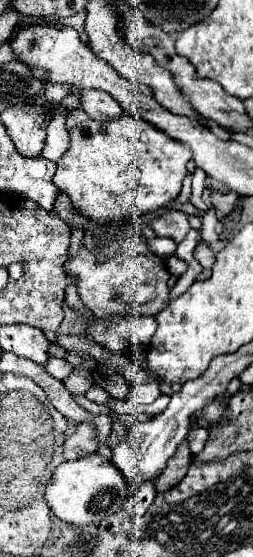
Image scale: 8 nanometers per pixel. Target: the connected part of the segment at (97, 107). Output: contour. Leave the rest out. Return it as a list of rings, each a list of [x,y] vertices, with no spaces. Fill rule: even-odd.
[[[83,90],[81,92],[81,108],[93,118],[93,120],[111,120],[123,114],[117,100],[113,100],[103,90]]]

